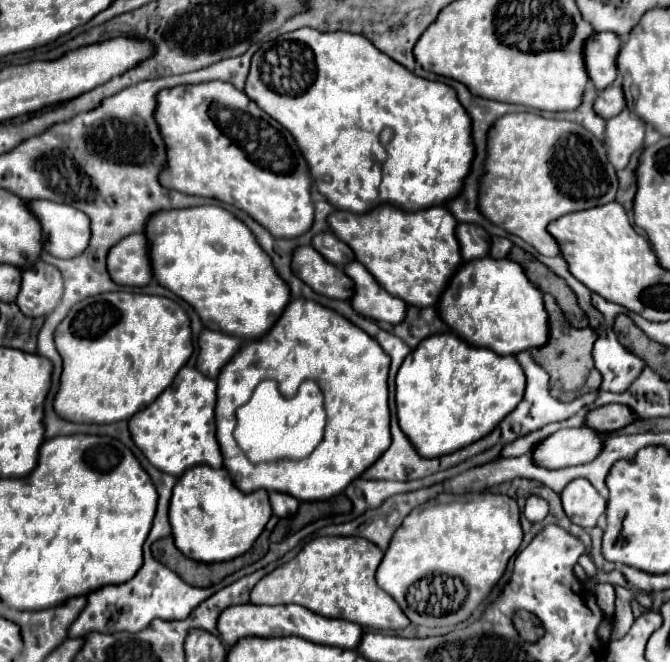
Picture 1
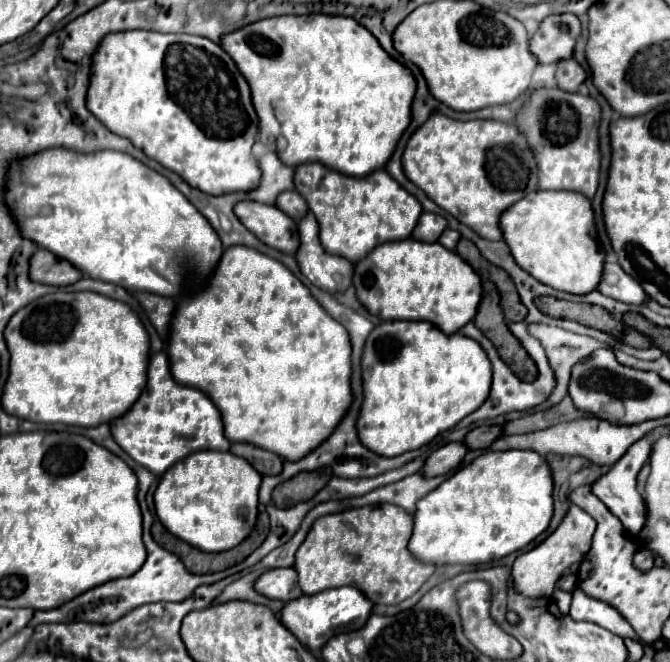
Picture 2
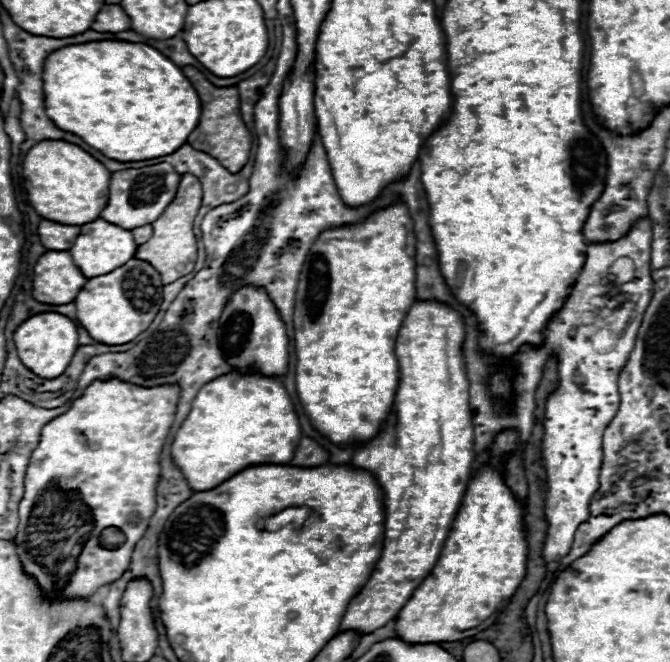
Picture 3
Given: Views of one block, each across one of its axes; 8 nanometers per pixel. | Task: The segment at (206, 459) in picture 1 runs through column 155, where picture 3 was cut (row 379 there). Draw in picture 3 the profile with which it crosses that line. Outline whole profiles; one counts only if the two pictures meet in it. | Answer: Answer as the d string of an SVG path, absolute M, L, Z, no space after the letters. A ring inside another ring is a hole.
M416 302L406 314L406 320L400 328L396 340L396 356L400 364L400 388L396 392L390 420L386 422L384 430L376 440L356 448L352 456L352 466L370 472L378 480L384 492L382 502L384 508L388 510L384 520L386 526L384 548L376 562L376 570L368 578L366 586L352 598L350 606L346 608L342 616L340 632L358 630L362 634L372 634L374 630L386 626L392 618L396 618L404 602L410 600L416 586L420 586L420 582L434 568L440 550L444 546L444 540L448 538L450 526L456 518L460 500L468 484L470 466L474 462L474 440L472 440L474 426L472 426L472 414L468 406L468 380L464 374L464 364L460 354L462 340L464 340L462 316L438 302Z

